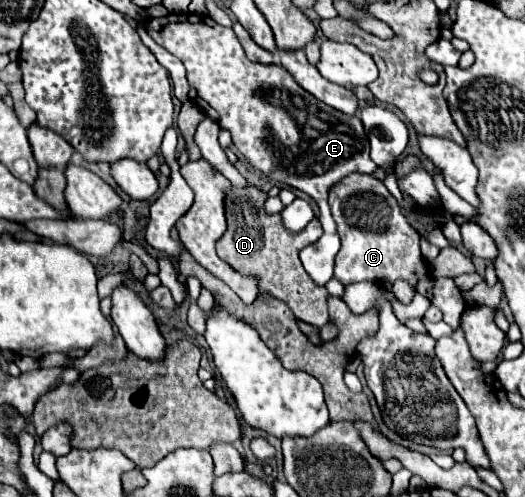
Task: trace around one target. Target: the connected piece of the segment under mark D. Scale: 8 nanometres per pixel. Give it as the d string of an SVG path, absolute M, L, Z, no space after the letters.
M254 183L246 187L234 187L226 193L226 221L228 229L222 239L216 243L218 255L228 261L236 271L244 275L256 275L260 279L260 295L270 293L282 299L294 313L296 319L310 323L314 327L322 327L328 321L328 289L320 287L312 281L312 277L304 271L298 253L318 241L322 235L322 227L318 219L314 219L304 231L292 233L282 227L280 215L268 215L264 211L264 203L268 193L258 189Z

